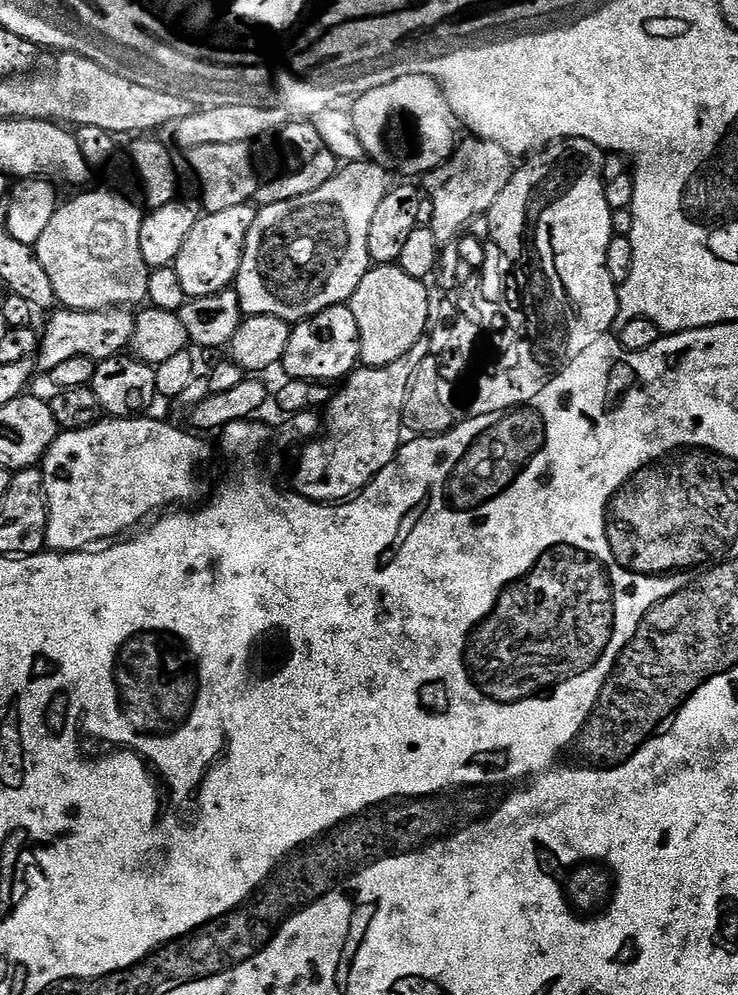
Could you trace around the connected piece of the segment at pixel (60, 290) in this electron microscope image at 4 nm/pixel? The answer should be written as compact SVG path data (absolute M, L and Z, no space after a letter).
M84 192L73 200L59 205L56 213L42 236L34 246L38 262L42 262L42 270L46 270L50 278L50 286L54 286L57 301L65 308L97 312L103 308L128 308L132 304L143 305L148 299L148 264L142 258L142 222L145 213L139 203L127 200L116 192Z

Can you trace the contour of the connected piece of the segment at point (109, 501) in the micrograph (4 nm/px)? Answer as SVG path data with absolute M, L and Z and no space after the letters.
M104 418L89 428L61 431L57 435L42 461L48 499L48 529L44 542L51 551L83 552L119 537L124 534L119 532L134 527L151 512L160 514L173 506L191 505L188 503L200 492L200 463L207 458L208 448L200 441L203 439L191 431L183 432L164 420L148 419Z

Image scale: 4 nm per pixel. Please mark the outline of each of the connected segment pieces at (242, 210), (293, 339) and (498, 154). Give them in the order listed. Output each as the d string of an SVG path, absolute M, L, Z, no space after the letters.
M246 203L230 206L230 210L210 212L197 219L186 242L182 242L182 250L174 265L185 297L197 300L235 285L253 215L253 205Z
M335 304L292 328L282 361L285 377L309 382L343 381L356 371L360 359L358 322L348 304Z
M469 138L470 140L466 141L464 144L461 143L459 147L457 147L456 151L452 153L451 156L448 157L444 163L440 164L433 172L427 173L426 180L428 180L428 192L426 188L426 196L432 199L432 221L430 221L430 227L432 233L434 234L434 238L437 243L441 246L445 244L453 243L457 239L456 235L459 234L460 231L463 230L464 227L467 226L468 223L471 222L475 216L483 217L489 210L491 210L491 204L495 202L495 199L498 198L498 194L502 193L503 188L506 186L509 175L513 171L514 168L514 158L510 155L506 150L502 150L502 146L498 146L490 139L479 139L479 138Z

